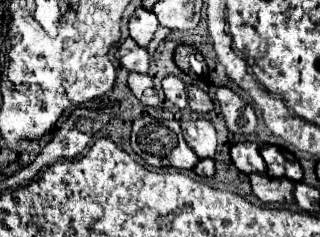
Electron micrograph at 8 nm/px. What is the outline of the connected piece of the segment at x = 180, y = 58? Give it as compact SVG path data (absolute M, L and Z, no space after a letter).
M178 46L176 52L174 52L174 60L178 64L178 68L186 74L192 74L192 68L190 68L190 62L188 62L188 56L194 54L196 48L194 46Z

